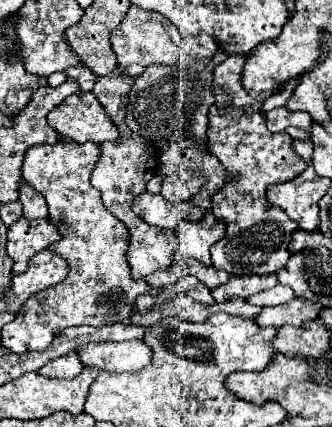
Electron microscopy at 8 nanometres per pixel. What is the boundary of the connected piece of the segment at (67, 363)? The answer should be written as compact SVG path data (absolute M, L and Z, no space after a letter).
M71 353L71 355L63 355L63 357L47 363L38 372L46 377L77 377L83 369L85 369L85 365L81 363L79 355Z

